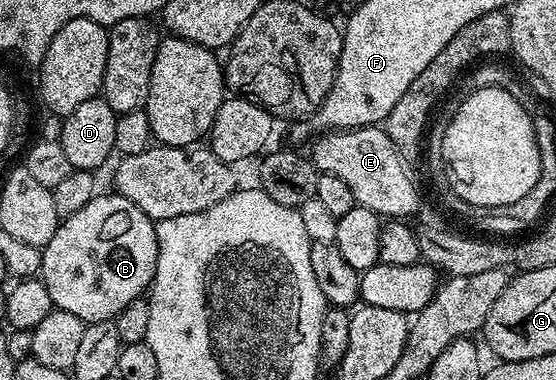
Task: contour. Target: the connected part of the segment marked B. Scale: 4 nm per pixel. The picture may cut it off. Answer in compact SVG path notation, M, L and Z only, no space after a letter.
M115 193L97 194L96 198L90 201L90 205L85 205L83 209L78 209L78 213L74 213L69 219L60 219L59 227L50 238L48 244L42 248L42 265L40 266L39 278L43 280L53 308L57 311L65 311L66 313L74 313L74 317L78 317L85 323L107 323L115 320L118 313L122 313L122 309L126 309L126 305L130 305L130 301L141 298L151 288L152 278L156 272L158 265L158 241L156 240L156 223L149 219L146 213L142 213L142 209L138 209L138 205L134 205L134 201L130 201L126 197Z

